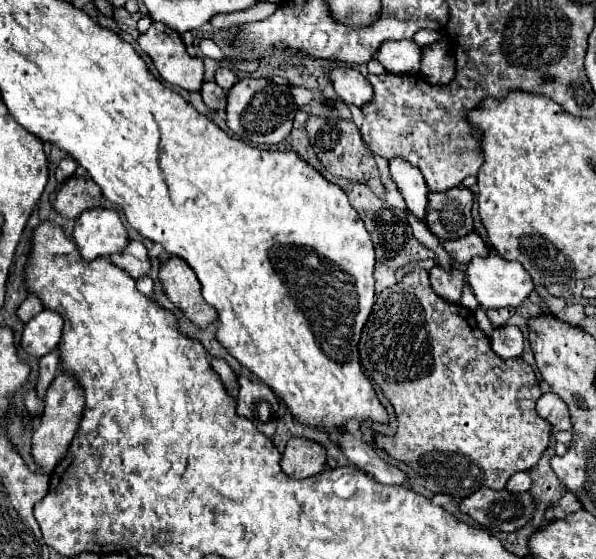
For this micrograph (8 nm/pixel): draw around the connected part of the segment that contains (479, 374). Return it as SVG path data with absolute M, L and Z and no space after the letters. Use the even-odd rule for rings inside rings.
M415 268L413 272L405 274L401 282L397 282L391 288L385 288L381 294L377 294L375 306L373 306L373 310L369 314L369 320L367 320L367 324L363 328L363 334L361 334L359 358L361 358L361 364L365 368L365 374L371 376L383 388L383 394L391 402L391 406L395 410L395 416L397 416L397 430L395 430L395 434L391 434L391 436L385 436L385 434L375 436L375 446L385 450L391 458L403 462L417 476L421 476L425 480L425 488L431 490L433 494L449 494L449 496L461 500L461 498L467 498L473 490L479 490L483 486L491 488L491 490L505 490L509 478L515 472L533 468L537 464L537 460L541 458L543 450L549 446L551 426L549 426L547 420L539 418L539 414L535 412L535 402L541 396L541 392L539 392L539 386L537 386L537 380L535 380L535 374L533 374L531 366L527 362L523 362L521 358L515 358L515 360L499 358L493 352L493 348L491 348L491 340L485 338L485 334L477 328L473 312L467 310L461 304L447 302L447 300L439 298L433 292L433 288L431 288L429 272L423 270L423 268Z

